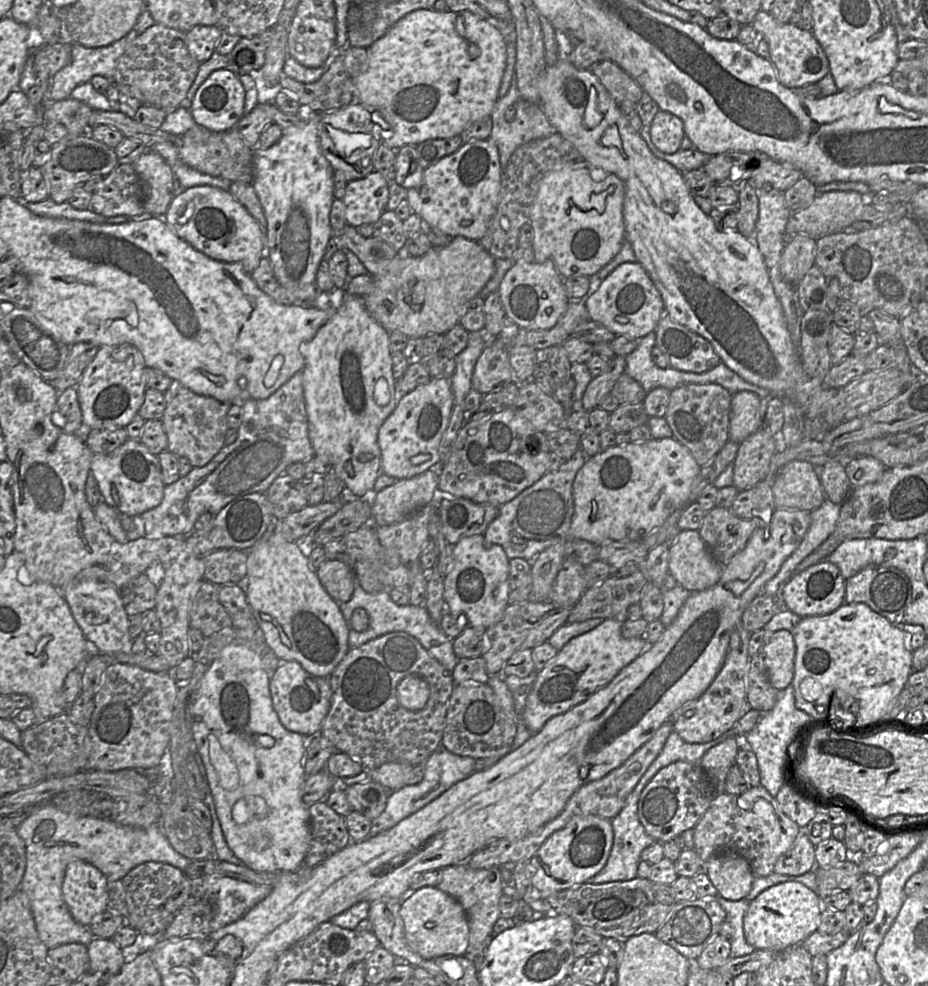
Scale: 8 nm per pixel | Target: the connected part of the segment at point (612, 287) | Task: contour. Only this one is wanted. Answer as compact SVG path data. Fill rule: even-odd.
M639 262L618 265L601 282L585 303L590 319L603 325L617 336L643 338L655 331L664 314L662 297L650 276Z

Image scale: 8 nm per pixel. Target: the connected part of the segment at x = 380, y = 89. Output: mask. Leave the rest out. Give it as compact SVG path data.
M435 9L415 10L397 21L382 37L377 39L368 50L366 69L352 79L354 95L359 102L369 109L378 111L383 119L389 124L389 129L383 129L374 124L378 132L378 140L381 144L397 151L405 145L418 145L426 140L451 138L459 135L465 128L484 117L491 115L493 107L498 99L498 91L503 78L506 61L507 45L501 32L487 19L483 19L470 11L436 11Z

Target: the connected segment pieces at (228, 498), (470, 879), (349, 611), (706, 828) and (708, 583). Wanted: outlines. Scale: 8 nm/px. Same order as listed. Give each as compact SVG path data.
M303 370L295 373L267 399L246 400L242 406L242 421L237 433L236 440L223 446L208 464L193 467L187 475L165 486L161 503L141 514L146 537L190 534L201 514L210 512L216 515L238 497L266 493L273 481L286 473L291 464L305 463L315 456L308 431Z
M463 862L439 870L437 887L457 899L466 912L470 935L465 956L470 959L471 955L484 955L485 957L485 950L493 938L494 924L501 917L499 900L503 895L503 885L501 870L498 867L472 869L466 862Z
M357 584L352 598L348 602L339 603L339 607L345 620L349 623L356 608L364 608L369 614L369 627L366 631L357 632L350 629L349 647L350 649L358 648L361 645L374 640L382 635L391 632L406 632L415 637L424 649L443 665L449 672L452 672L459 659L453 650L453 639L450 639L430 617L427 609L413 605L397 605L390 597L389 590L383 590L378 593L369 594Z
M762 785L739 795L716 792L694 827L693 849L703 864L718 853L736 852L749 862L756 877L765 877L773 873L778 858L793 845L800 830Z
M682 530L669 548L668 572L685 589L705 590L716 584L722 566L710 553L697 530Z

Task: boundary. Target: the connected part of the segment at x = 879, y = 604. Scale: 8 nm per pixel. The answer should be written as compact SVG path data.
M882 564L867 566L846 580L845 603L865 603L896 626L903 626L904 614L911 599L911 582L907 575L896 567Z

